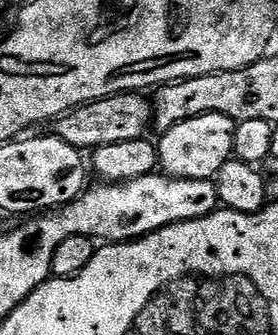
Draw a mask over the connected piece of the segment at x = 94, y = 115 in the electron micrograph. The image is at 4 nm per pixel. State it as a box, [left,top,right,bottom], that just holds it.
[52,92,153,151]

